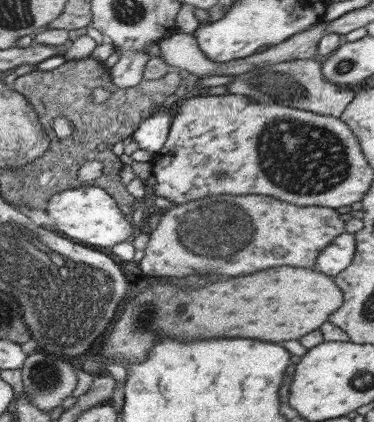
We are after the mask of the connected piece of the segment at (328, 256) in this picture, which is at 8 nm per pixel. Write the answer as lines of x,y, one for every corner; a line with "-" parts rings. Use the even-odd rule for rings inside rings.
342,233
322,251
318,257
318,264
312,269
330,276
341,274
352,265
357,250
358,243
355,233

